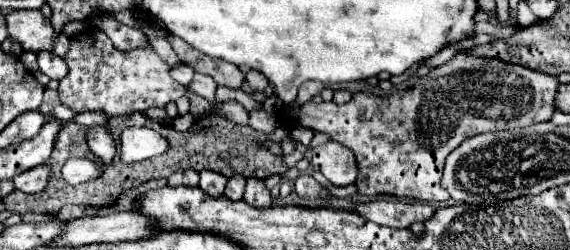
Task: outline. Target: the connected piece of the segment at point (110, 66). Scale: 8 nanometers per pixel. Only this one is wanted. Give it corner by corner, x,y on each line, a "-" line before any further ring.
98,28
84,30
70,38
70,52
64,56
68,66
68,74
60,80
58,98
64,106
72,108
76,114
80,112
102,112
106,116
106,124
88,126
86,142
94,156
102,162
112,162
116,154
114,138
108,130
108,122
116,116
128,116
134,112
146,112
152,106
164,108
168,102
176,102
180,96
188,96
190,114
194,118
204,116
212,110
212,104
198,94
192,94
186,86
178,84
170,76
170,66
154,52
152,46
134,48
134,50
118,50
106,38
106,34

